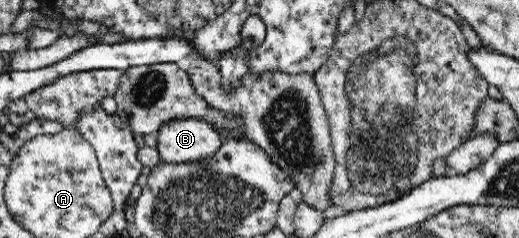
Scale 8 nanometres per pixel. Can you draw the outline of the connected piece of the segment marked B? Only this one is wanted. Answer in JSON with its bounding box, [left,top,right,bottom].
[155,119,224,163]

